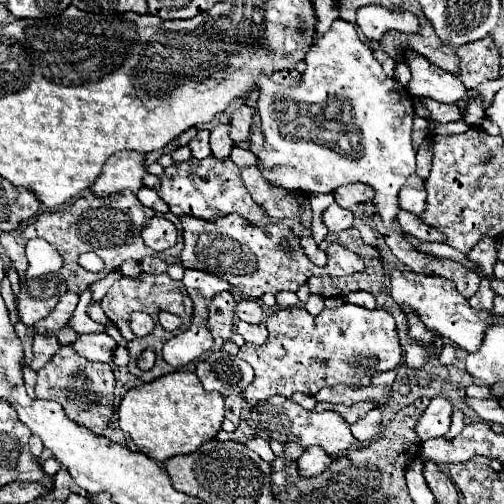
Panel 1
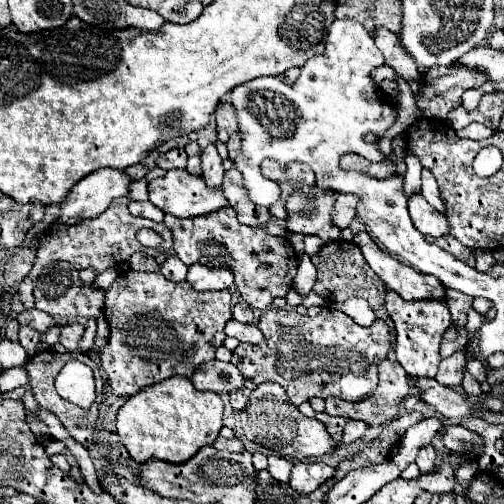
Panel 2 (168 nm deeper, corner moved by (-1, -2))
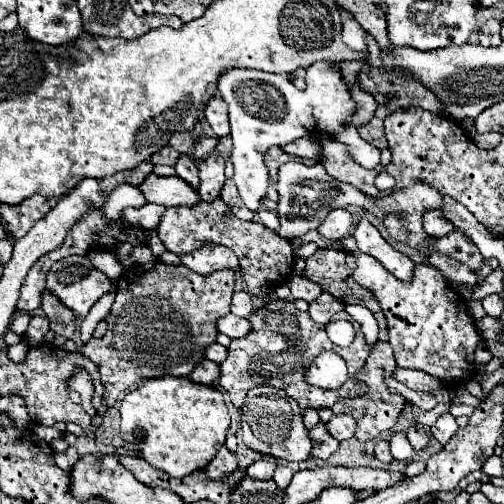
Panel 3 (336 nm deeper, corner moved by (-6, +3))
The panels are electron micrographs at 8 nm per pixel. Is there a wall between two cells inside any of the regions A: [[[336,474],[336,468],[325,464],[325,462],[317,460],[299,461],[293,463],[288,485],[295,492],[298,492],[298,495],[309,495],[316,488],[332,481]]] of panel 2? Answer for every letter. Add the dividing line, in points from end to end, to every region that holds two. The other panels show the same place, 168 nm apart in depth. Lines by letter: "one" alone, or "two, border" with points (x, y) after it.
A: one

